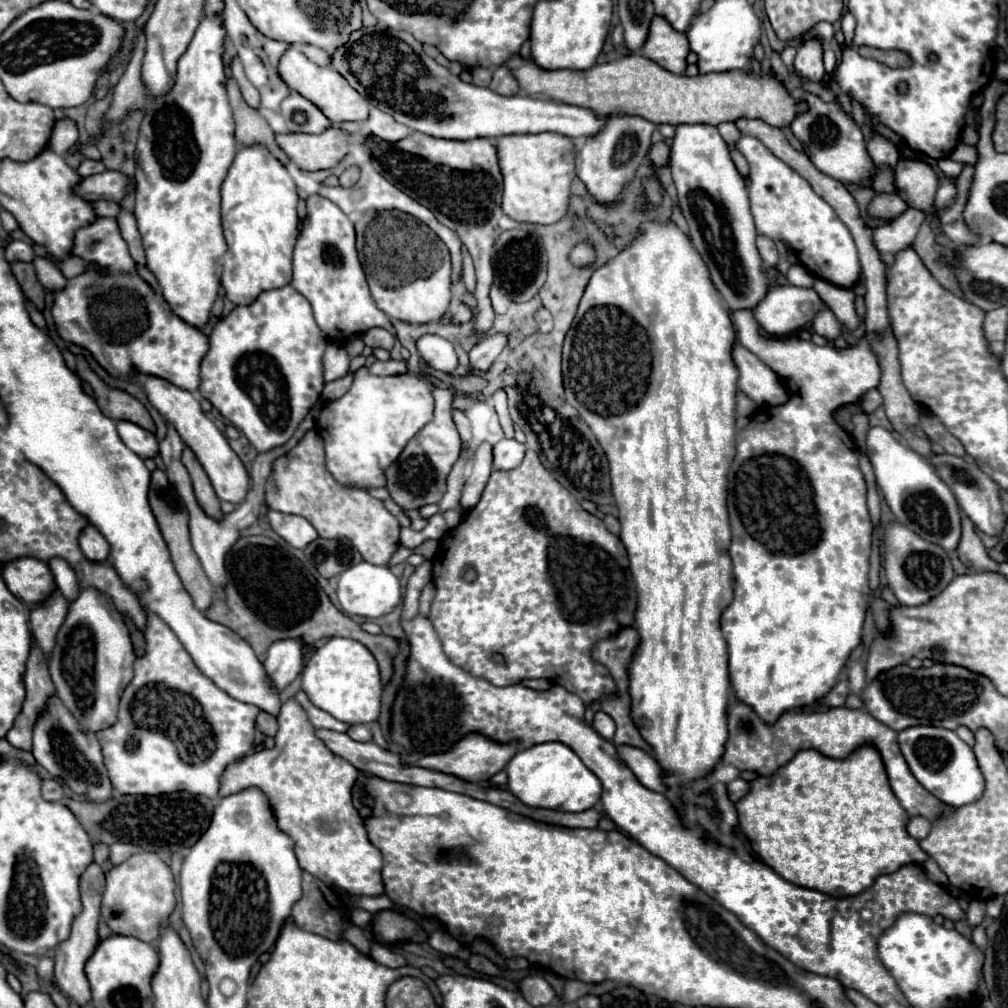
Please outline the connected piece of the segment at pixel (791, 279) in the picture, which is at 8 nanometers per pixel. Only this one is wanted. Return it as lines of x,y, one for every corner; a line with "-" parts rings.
791,265
789,267
789,271
787,271
787,275
785,275
785,279
787,279
787,283
799,287
812,287
814,284
815,277
811,277
805,269
803,269
803,265

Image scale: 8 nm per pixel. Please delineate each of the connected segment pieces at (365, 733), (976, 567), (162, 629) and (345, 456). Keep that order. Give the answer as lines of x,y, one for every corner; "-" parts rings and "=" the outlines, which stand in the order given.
351,725
349,727
349,737
355,737
355,741
371,741
373,735
365,725
=
963,515
963,537
961,537
957,555
969,571
997,571
999,569
999,565
987,555
987,549
975,531
975,525
965,515
=
147,613
147,617
149,623
145,637
149,649
141,659
135,661
135,677
121,697
117,723
97,733
111,783
115,791
123,795
163,795
173,791
189,791
195,795
217,797
219,781
227,765
239,761
253,749
255,717
261,709
255,705
235,701
225,691
221,691
209,677
205,677
181,645
181,641
175,637
175,633
171,651
169,627
153,613
=
361,367
355,373
351,389
335,401
323,405
319,419
331,421
317,421
317,433
325,443
325,467
333,475
333,479
343,487
357,487
357,489
373,489
385,487
385,469
399,457
405,445
417,435
433,419
433,393
425,381
419,381
409,375
395,375
395,377
377,377

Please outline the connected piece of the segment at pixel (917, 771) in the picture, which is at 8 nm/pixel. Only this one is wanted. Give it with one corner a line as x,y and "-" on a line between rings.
917,725
899,733
899,747
917,781
943,803
961,807
977,801
983,795
985,779
979,769
977,757
973,749
957,737
955,731
933,725

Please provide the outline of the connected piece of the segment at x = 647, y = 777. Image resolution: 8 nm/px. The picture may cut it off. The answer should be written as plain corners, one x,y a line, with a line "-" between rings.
617,745
619,757
623,759
623,763
635,773
637,781
657,793
665,793
667,787
663,785
663,771
659,769
659,763
653,759
653,755
649,755
647,751
639,749
639,747
631,747
631,745

